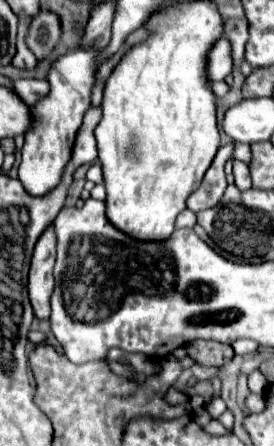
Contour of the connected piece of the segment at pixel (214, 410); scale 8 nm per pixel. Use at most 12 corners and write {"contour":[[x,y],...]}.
{"contour":[[222,398],[210,400],[205,409],[213,419],[227,409]]}

